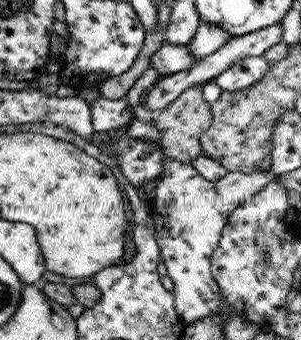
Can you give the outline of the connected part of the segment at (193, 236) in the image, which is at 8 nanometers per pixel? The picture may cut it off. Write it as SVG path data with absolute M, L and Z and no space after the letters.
M164 155L164 171L160 173L155 179L158 180L156 183L156 197L154 197L154 202L152 202L152 212L155 213L156 220L156 237L159 240L160 248L163 249L163 261L168 269L168 274L166 276L167 281L171 284L173 289L173 295L176 297L176 310L184 317L184 322L194 322L202 319L203 317L209 316L214 312L220 313L220 286L218 282L215 281L214 274L211 270L211 258L214 256L215 249L219 247L219 240L223 237L223 229L227 225L228 219L230 219L230 215L235 211L236 208L239 207L240 204L243 204L245 201L248 201L256 195L256 193L260 192L260 190L264 187L267 187L268 184L274 180L276 175L272 173L270 170L268 171L255 171L252 173L242 173L242 172L228 172L222 179L218 179L218 181L208 181L208 179L204 179L202 175L198 174L193 165L191 163L184 163L184 161L174 161L174 159L170 159L168 155Z

